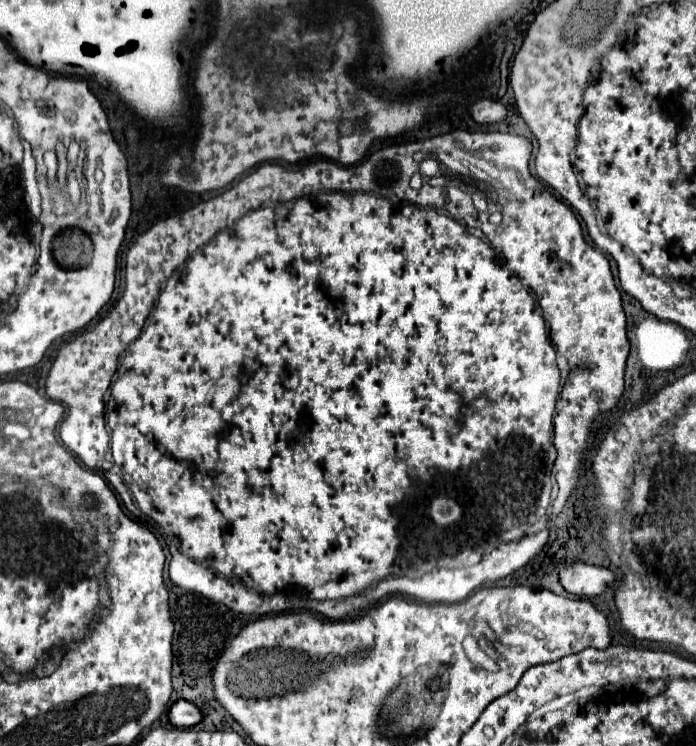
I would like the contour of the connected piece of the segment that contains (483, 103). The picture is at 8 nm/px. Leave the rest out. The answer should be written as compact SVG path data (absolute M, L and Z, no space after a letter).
M482 98L472 104L472 118L478 124L496 124L506 118L508 110L499 100Z

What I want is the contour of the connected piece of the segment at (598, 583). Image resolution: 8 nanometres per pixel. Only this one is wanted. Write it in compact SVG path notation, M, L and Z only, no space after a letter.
M574 562L572 566L560 570L558 576L564 590L578 598L600 596L614 582L614 574L608 568L592 566L586 562Z

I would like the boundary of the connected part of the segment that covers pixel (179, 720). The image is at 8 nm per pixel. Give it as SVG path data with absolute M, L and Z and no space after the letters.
M176 700L168 710L168 720L172 726L190 728L202 720L202 714L194 704L190 704L186 700Z

